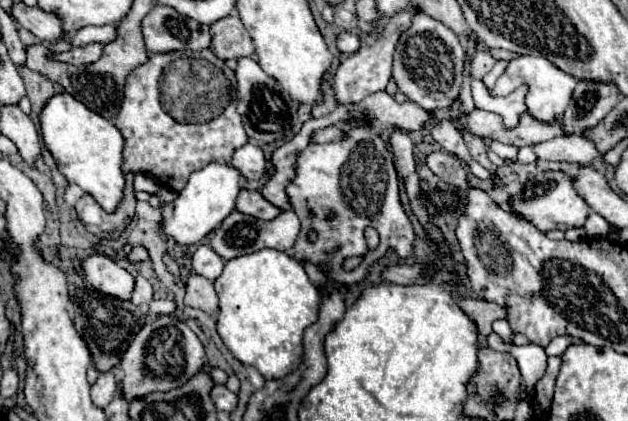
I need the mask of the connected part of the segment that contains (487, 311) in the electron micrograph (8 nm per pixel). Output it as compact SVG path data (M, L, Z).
M458 295L458 303L478 323L478 333L480 333L478 339L480 339L482 347L486 347L486 337L492 329L492 323L496 319L508 319L506 309L498 303L478 301L478 299L472 299L472 297L462 297L462 295Z

